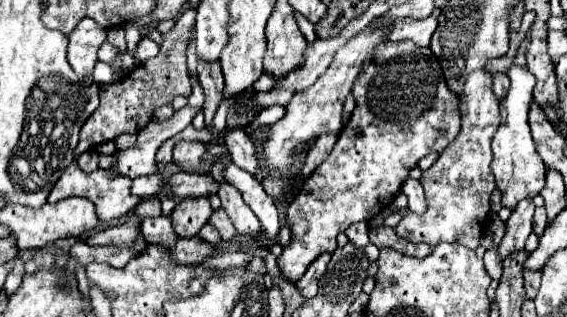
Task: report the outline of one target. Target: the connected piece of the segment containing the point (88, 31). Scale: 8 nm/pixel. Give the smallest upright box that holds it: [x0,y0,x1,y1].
[67,19,107,85]

